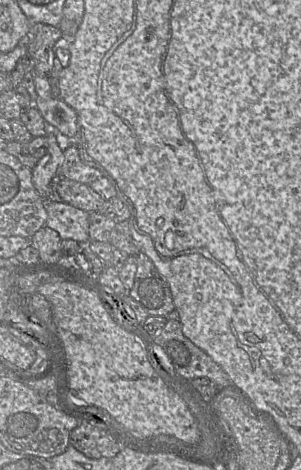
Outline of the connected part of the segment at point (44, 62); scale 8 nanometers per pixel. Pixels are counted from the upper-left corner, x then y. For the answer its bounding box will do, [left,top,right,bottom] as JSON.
[25,23,61,76]

